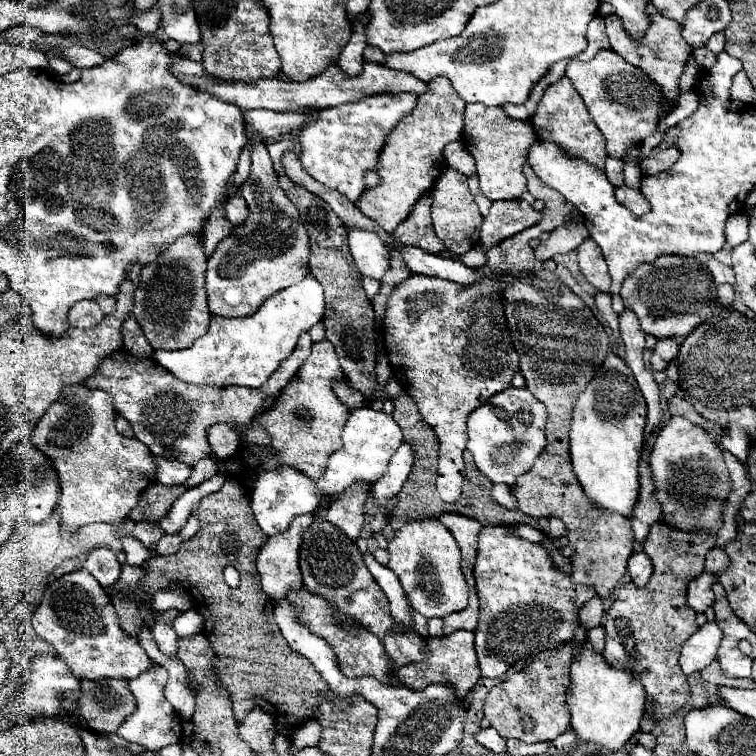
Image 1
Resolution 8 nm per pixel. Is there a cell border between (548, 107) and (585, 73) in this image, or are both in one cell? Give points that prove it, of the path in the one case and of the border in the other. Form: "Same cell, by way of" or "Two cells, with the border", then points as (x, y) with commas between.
Two cells, with the border (566, 77), (573, 83), (581, 98), (583, 98), (583, 102), (589, 114), (591, 114), (593, 122), (595, 122), (601, 134), (603, 134), (608, 156)

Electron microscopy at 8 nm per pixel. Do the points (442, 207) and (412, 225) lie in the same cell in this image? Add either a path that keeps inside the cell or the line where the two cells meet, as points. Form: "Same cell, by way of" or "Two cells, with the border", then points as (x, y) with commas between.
Two cells, with the border (433, 190), (431, 206), (433, 228), (435, 229), (435, 234), (443, 241), (446, 248)

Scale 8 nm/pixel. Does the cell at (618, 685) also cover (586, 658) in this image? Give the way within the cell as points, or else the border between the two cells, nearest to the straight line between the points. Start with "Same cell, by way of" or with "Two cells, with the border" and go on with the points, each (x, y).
Same cell, by way of (599, 668)

